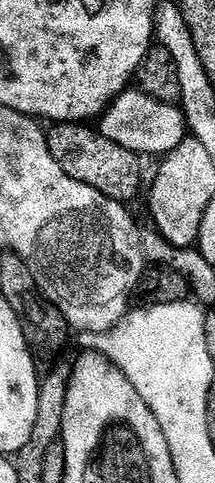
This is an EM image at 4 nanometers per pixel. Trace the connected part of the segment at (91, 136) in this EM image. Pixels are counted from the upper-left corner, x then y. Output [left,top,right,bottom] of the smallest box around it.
[47,122,146,204]

